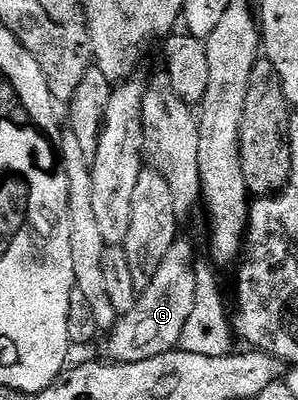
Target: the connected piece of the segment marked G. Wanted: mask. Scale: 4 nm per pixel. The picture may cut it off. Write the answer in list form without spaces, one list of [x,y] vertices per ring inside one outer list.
[[[176,237],[165,260],[161,262],[157,276],[153,276],[151,283],[141,291],[133,312],[122,315],[115,329],[106,335],[110,361],[149,360],[149,356],[161,356],[178,347],[181,332],[193,312],[193,300],[197,300],[197,255],[194,244],[183,237]]]

